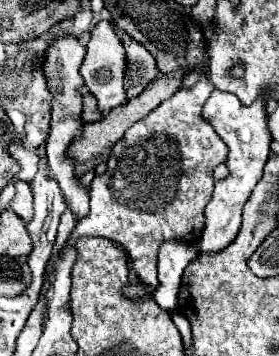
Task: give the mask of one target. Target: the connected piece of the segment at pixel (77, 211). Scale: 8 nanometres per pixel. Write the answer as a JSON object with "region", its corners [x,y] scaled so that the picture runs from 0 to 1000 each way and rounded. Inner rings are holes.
{"region":[[[219,98],[161,143],[161,177],[154,177],[154,211],[168,222],[168,250],[190,267],[183,357],[176,357],[176,379],[168,379],[168,452],[176,452],[190,497],[204,503],[204,514],[226,537],[240,581],[262,593],[276,621],[319,598],[319,531],[290,525],[283,503],[262,492],[262,458],[247,458],[247,447],[233,447],[233,424],[240,424],[240,407],[262,396],[262,379],[276,379],[276,368],[290,368],[290,357],[297,357],[297,346],[290,346],[297,222],[283,205],[297,160],[305,160],[305,132],[283,121],[283,110],[269,98]]]}

